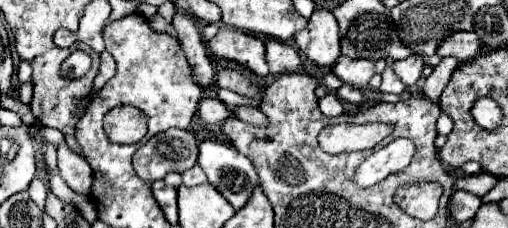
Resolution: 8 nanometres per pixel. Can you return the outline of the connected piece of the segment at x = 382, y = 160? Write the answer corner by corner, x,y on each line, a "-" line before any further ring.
396,139
382,151
372,153
356,171
356,183
360,187
376,185
390,173
402,171
414,155
414,145
410,139

